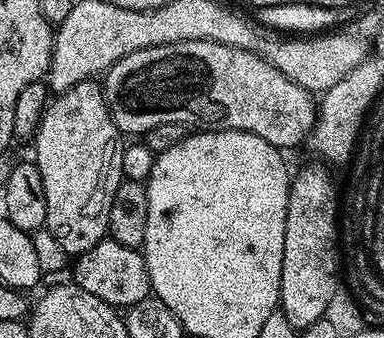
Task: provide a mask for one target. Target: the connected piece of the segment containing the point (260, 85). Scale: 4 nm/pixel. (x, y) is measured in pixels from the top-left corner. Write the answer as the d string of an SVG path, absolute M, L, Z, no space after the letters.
M211 41L164 43L158 47L139 49L104 72L103 90L117 130L125 137L144 137L151 129L168 123L194 123L197 129L249 131L255 139L284 149L297 147L300 143L302 146L317 120L317 103L310 91L295 85L295 81L279 73L279 69L262 59L257 52Z

